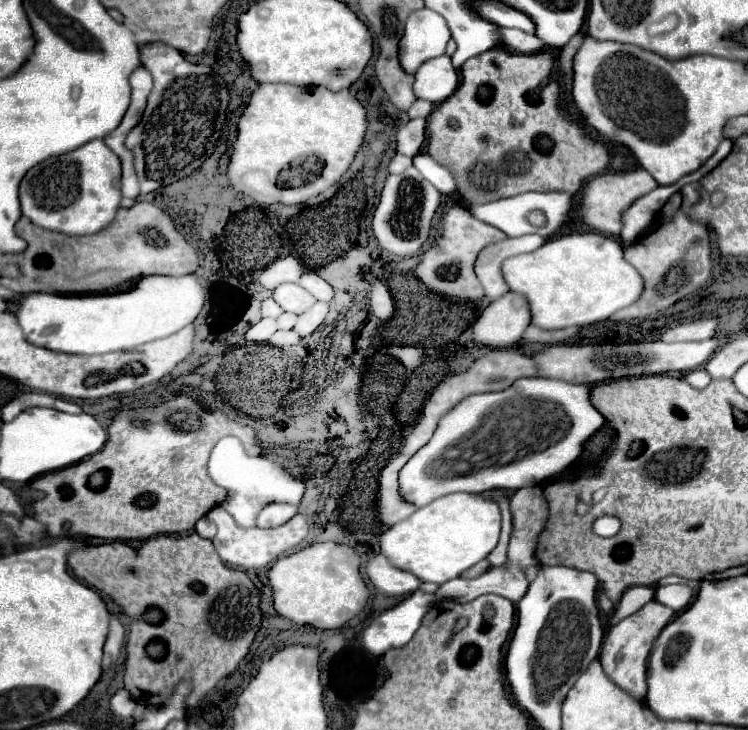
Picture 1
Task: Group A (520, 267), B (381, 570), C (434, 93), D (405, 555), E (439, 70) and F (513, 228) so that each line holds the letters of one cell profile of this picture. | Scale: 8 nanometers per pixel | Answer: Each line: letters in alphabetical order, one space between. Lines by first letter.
A
B
C E
D
F

